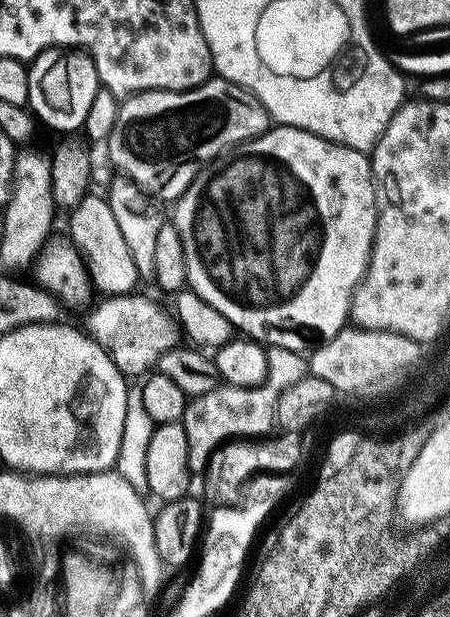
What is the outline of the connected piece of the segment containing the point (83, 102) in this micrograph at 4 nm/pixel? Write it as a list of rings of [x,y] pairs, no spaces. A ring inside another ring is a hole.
[[[52,49],[42,51],[36,59],[30,60],[27,67],[29,77],[29,97],[27,107],[36,120],[55,131],[79,131],[93,97],[101,89],[99,74],[90,55],[82,49]]]

